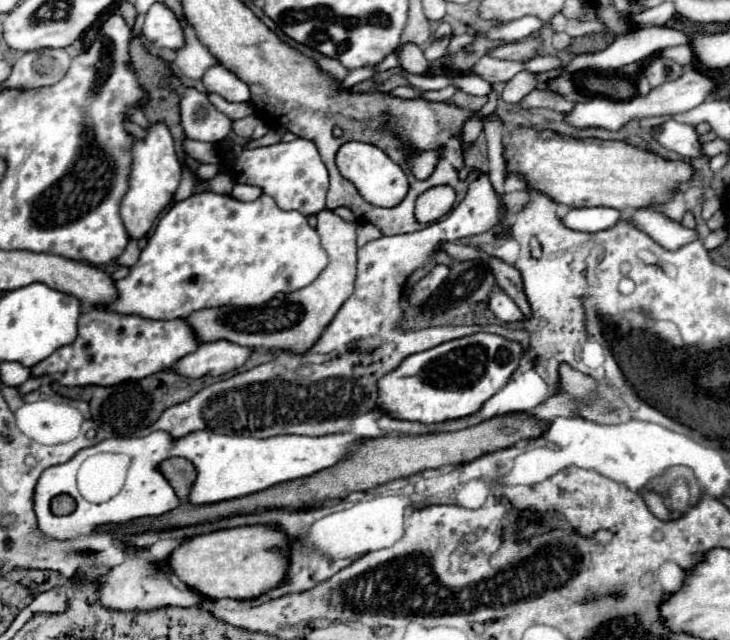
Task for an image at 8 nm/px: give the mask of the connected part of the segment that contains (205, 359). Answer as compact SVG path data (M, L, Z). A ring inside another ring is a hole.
M208 342L200 344L198 350L178 360L172 370L184 378L202 378L202 376L220 376L246 362L250 348L238 346L234 342Z

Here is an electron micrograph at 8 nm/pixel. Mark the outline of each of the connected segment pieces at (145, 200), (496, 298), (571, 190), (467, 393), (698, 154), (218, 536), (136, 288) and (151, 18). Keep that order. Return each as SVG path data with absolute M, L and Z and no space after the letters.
M154 122L150 128L146 128L144 138L134 140L130 154L132 154L130 180L128 180L128 192L120 202L120 216L128 236L132 240L142 240L152 230L160 212L174 198L174 192L178 190L180 184L182 166L174 152L172 134L164 122Z
M494 292L490 296L490 310L496 314L500 322L522 322L526 316L518 310L518 306L504 294L504 292Z
M520 128L504 140L508 172L524 176L534 190L540 190L560 204L572 208L608 206L608 208L644 208L658 204L674 194L676 184L692 178L692 168L684 160L666 160L658 154L638 150L626 142L572 138L552 130L536 132Z
M472 334L432 350L412 354L398 368L378 378L376 410L394 418L436 424L476 414L482 404L502 390L522 358L522 346L496 334Z
M668 120L668 122L664 122L660 126L660 132L656 132L656 140L664 148L680 154L686 160L694 160L694 158L702 158L704 156L702 154L702 144L698 140L698 134L688 124L680 124L680 122Z
M242 526L194 536L182 542L168 554L164 566L174 580L206 598L250 600L282 584L286 562L288 548L282 532L264 526Z
M196 192L162 214L138 262L130 268L130 276L116 282L120 296L106 310L142 314L142 318L154 320L174 320L212 306L258 306L278 292L294 292L308 286L326 268L326 262L328 258L320 248L318 232L300 212L278 208L266 194L254 202L240 202L224 194Z
M156 2L148 12L142 28L144 38L156 48L178 50L184 46L184 36L178 18L164 4Z

